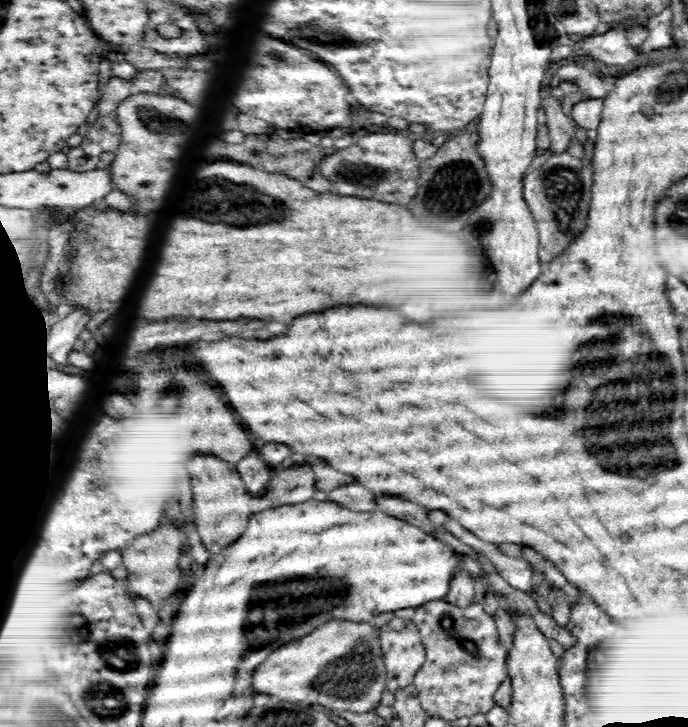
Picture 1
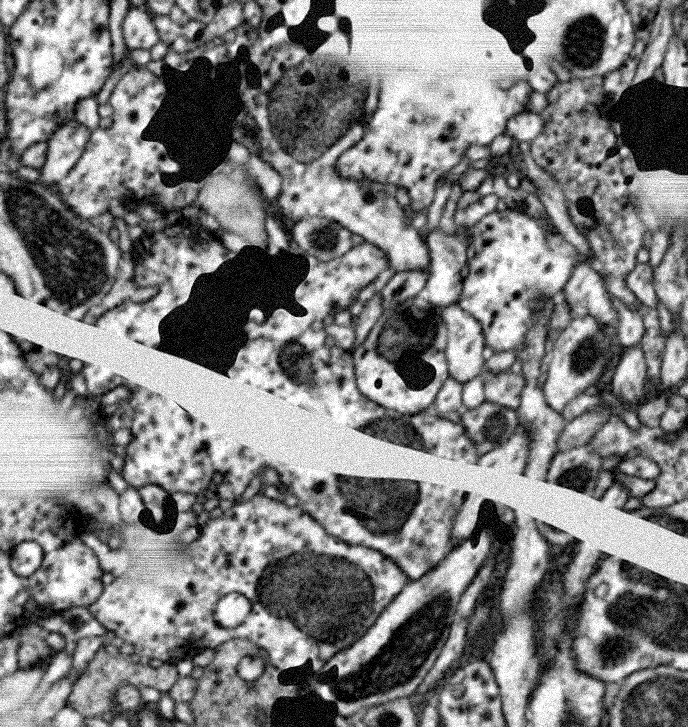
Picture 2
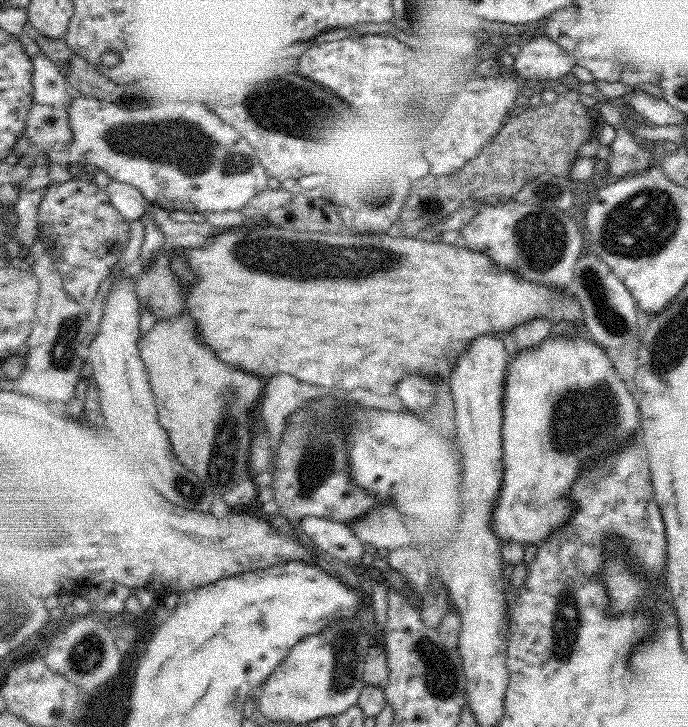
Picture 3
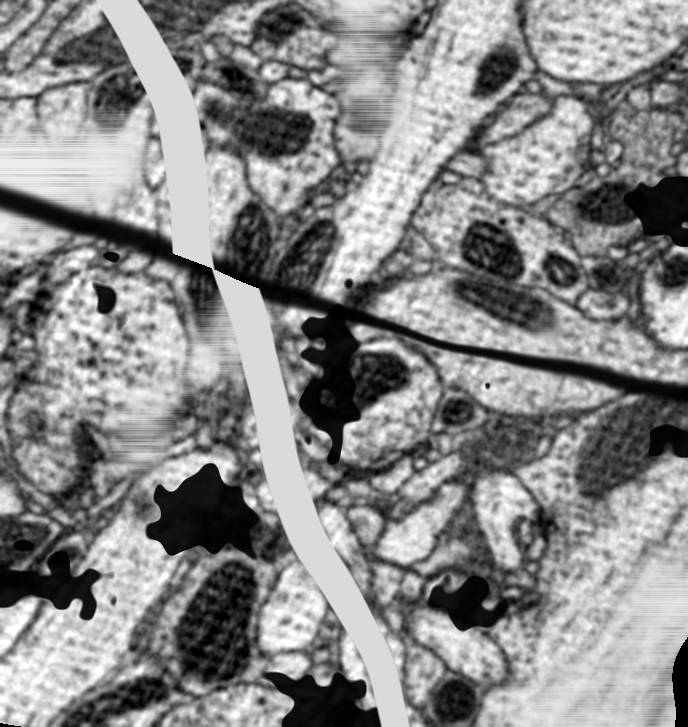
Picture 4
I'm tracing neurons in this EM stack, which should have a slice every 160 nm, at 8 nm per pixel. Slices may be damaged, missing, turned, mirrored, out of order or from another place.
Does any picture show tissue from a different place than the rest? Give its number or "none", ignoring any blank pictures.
2

